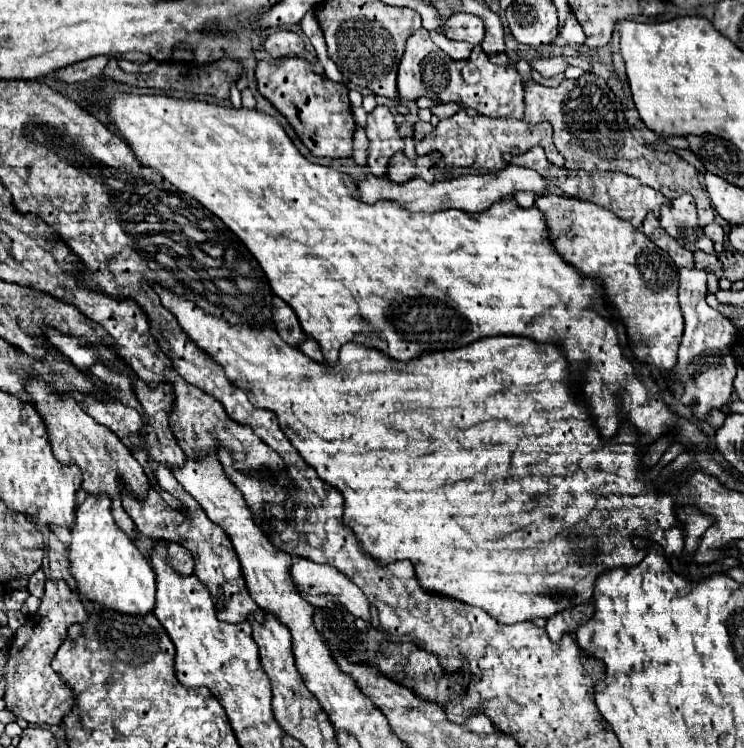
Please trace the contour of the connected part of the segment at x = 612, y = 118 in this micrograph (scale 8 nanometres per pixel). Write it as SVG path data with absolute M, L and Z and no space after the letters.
M583 74L575 80L563 80L557 88L541 84L525 86L525 122L551 122L555 146L565 158L567 170L611 170L623 172L643 180L643 184L659 190L667 198L679 198L689 192L695 198L699 224L705 226L715 218L707 190L699 184L695 168L681 156L669 152L657 152L651 146L639 144L625 120L621 100L611 92L607 82L597 74Z

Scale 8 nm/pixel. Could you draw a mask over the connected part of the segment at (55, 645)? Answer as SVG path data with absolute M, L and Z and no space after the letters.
M47 580L45 596L39 610L33 616L27 616L27 622L19 628L13 644L9 646L9 660L5 666L5 702L9 712L25 718L29 724L61 724L63 714L69 714L73 706L73 692L55 674L55 670L51 668L51 660L65 640L67 628L75 622L85 620L87 612L81 598L63 580Z

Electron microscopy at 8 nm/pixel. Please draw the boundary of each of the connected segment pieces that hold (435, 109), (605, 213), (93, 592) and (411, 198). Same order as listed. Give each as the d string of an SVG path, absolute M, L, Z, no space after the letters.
M435 104L431 106L431 114L437 118L449 118L461 110L459 104Z
M547 192L537 196L535 206L549 222L551 242L557 252L581 274L603 280L607 302L619 314L619 320L627 324L631 350L637 360L659 370L671 370L677 364L677 348L683 334L683 314L677 300L679 270L671 256L629 222L597 204Z
M105 494L87 496L75 514L73 542L69 548L71 572L77 580L77 588L89 600L117 612L145 616L155 606L155 572L147 558L137 550L131 538L123 534L111 516L111 498Z
M507 166L497 172L487 172L487 174L469 174L469 176L459 176L455 180L441 180L427 184L421 178L409 180L407 184L395 184L387 178L377 178L373 174L367 174L365 180L357 182L359 194L355 194L363 202L379 202L379 200L395 200L399 202L405 210L411 212L437 212L437 210L463 210L469 214L481 214L489 210L495 202L499 202L505 196L511 196L519 190L529 190L529 192L543 192L547 188L547 180L539 176L535 170L529 168L519 168L519 166Z

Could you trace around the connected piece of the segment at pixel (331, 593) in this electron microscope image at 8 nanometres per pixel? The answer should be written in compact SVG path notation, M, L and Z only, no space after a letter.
M297 558L293 568L291 568L291 576L293 576L293 582L295 582L297 590L301 592L301 596L307 602L311 602L313 606L327 606L327 604L337 602L356 618L362 618L364 621L370 622L370 604L368 599L365 598L365 594L349 578L345 578L341 572L337 572L333 566L315 564L311 560Z

